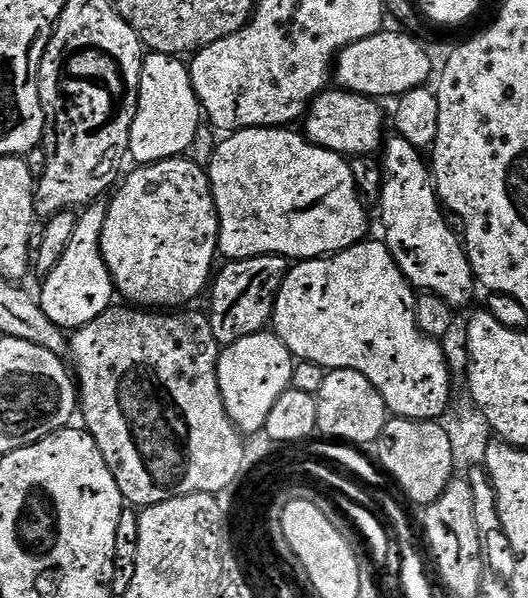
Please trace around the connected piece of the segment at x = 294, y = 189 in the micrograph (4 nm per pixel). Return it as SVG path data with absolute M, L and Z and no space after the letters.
M258 126L248 130L236 130L228 133L227 138L218 143L206 167L208 180L211 181L213 198L216 202L216 212L219 213L219 247L218 253L227 260L241 258L259 258L263 254L274 254L288 260L306 260L309 258L326 258L333 254L339 254L348 250L351 246L364 241L367 234L367 210L364 199L353 180L350 161L342 154L334 154L332 150L326 150L324 146L314 146L302 133L294 134L291 128L272 128L270 126Z

